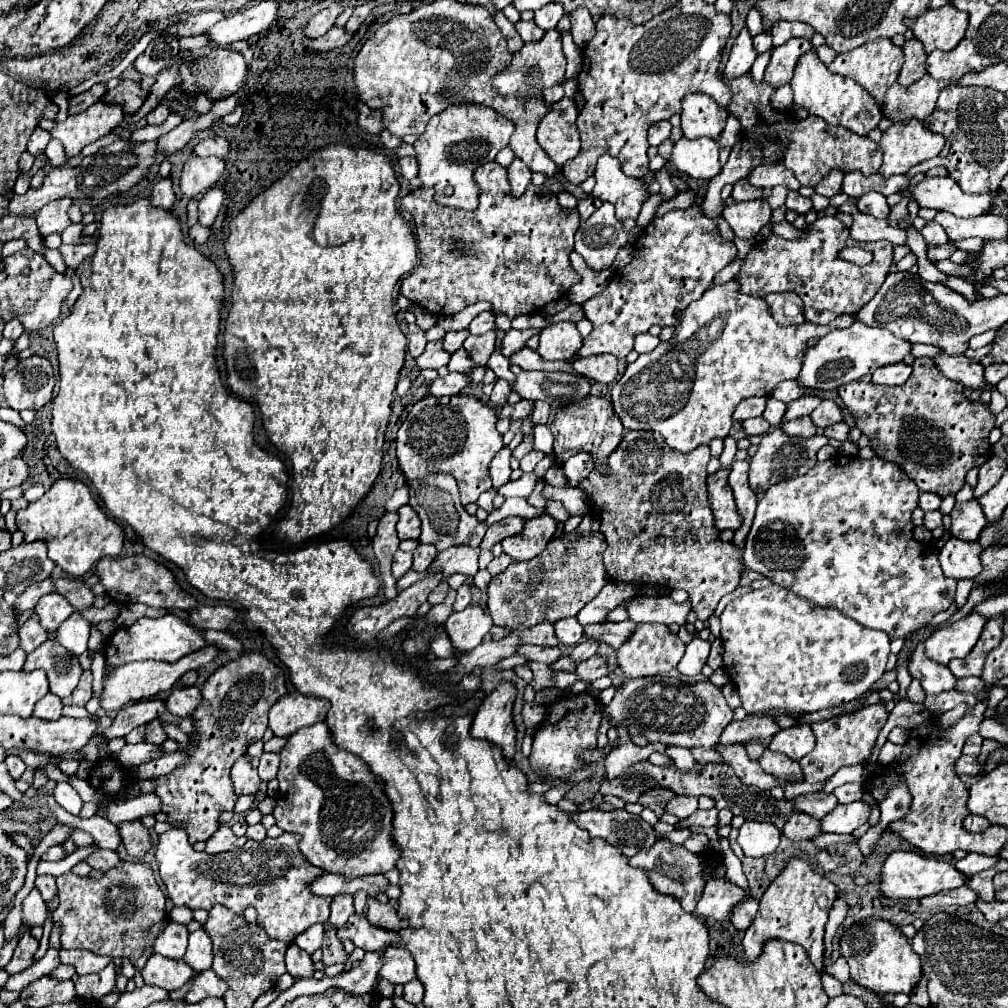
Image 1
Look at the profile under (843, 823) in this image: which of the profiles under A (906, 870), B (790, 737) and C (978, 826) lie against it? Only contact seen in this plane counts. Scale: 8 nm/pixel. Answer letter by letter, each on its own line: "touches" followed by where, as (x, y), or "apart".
A: apart
B: apart
C: apart

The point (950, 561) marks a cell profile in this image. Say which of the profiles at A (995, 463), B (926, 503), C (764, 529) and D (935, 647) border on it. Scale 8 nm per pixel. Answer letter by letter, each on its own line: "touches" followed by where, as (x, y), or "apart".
A: apart
B: apart
C: touches (941, 568)
D: apart

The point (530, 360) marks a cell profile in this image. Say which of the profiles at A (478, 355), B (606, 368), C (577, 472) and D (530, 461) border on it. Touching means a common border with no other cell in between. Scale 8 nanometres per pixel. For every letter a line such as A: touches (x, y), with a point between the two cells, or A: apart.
A: apart
B: touches (573, 368)
C: apart
D: apart

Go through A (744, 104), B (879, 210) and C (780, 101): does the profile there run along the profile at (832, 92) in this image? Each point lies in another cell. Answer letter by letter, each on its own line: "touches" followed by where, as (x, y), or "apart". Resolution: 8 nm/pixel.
A: touches (837, 125)
B: apart
C: touches (792, 93)

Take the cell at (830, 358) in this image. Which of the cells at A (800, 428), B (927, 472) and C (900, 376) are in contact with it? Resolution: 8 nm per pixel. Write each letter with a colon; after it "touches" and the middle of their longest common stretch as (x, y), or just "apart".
A: apart
B: touches (847, 382)
C: touches (885, 365)

